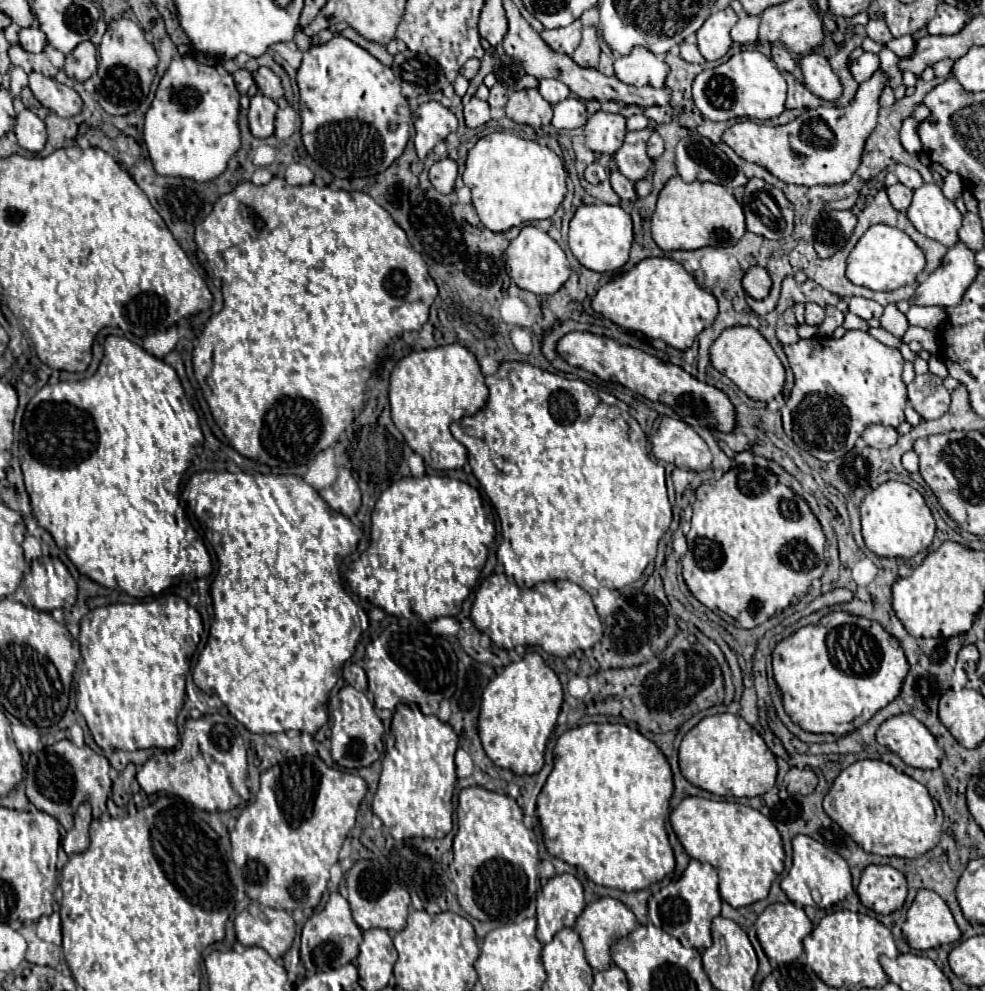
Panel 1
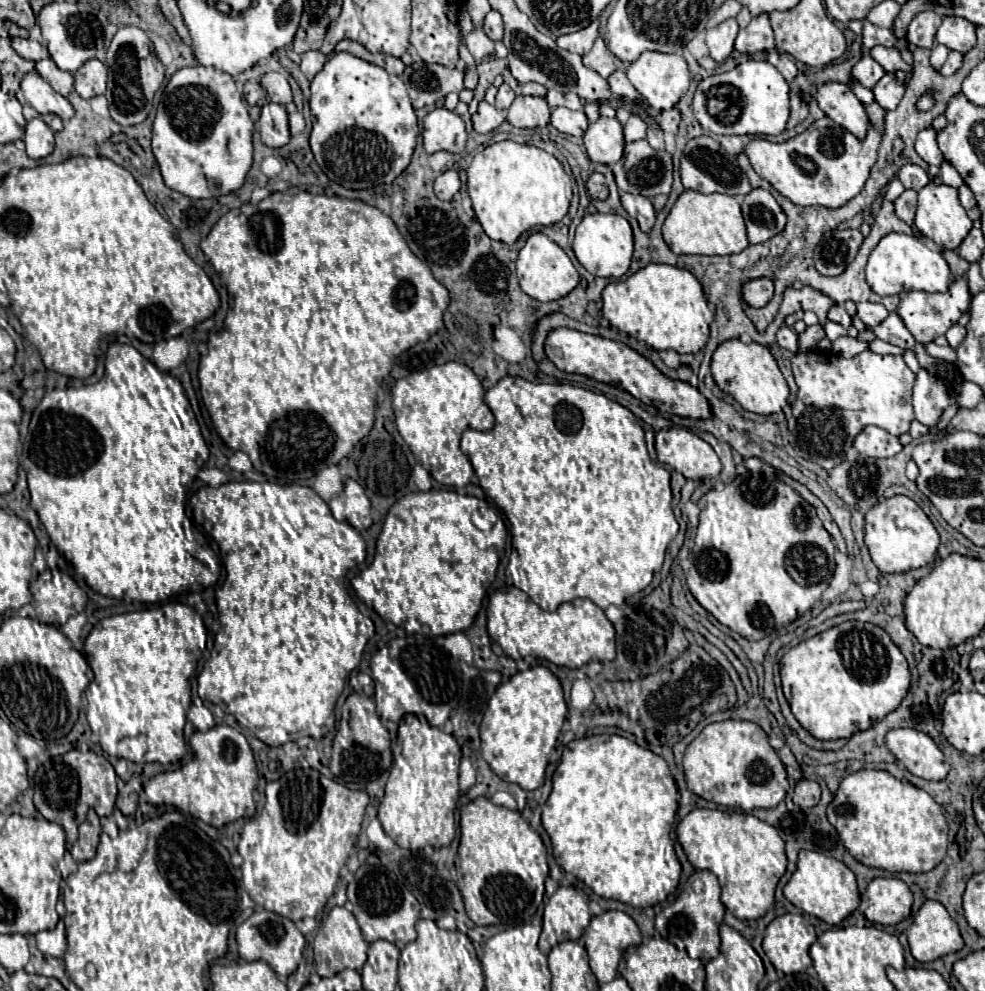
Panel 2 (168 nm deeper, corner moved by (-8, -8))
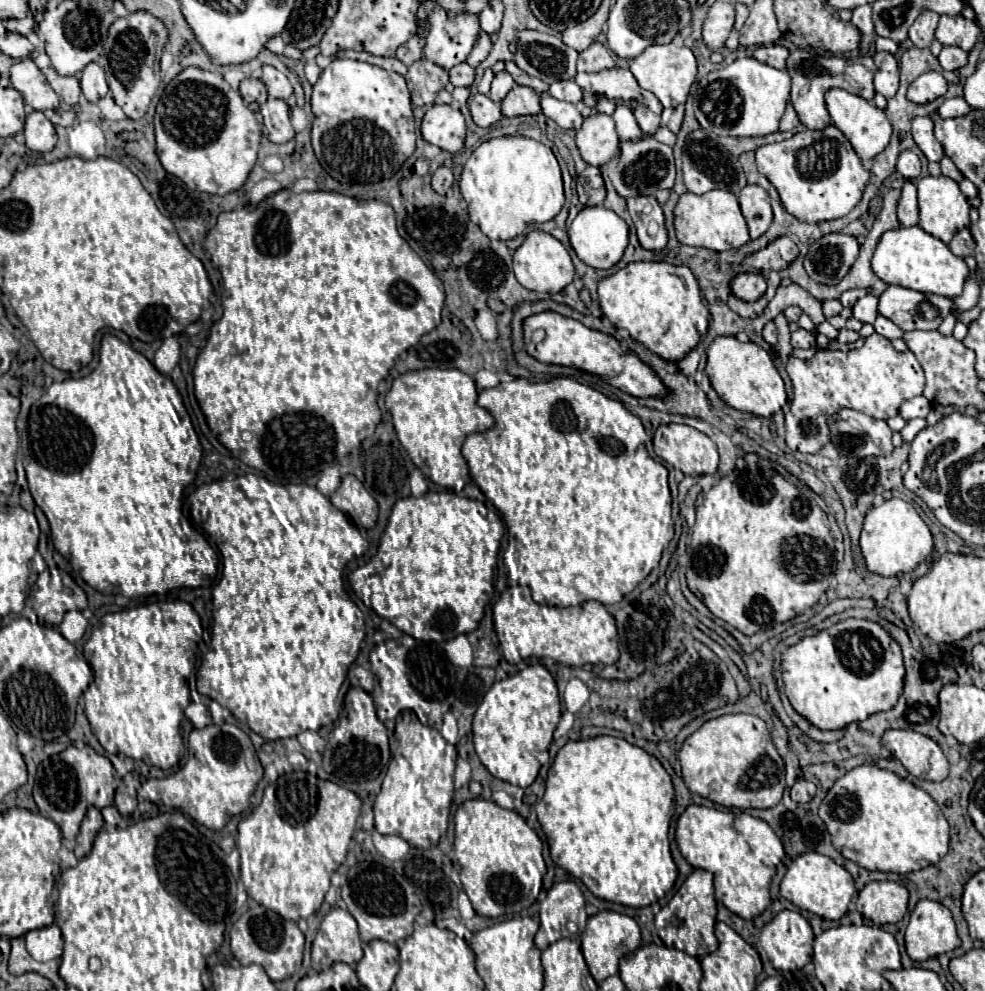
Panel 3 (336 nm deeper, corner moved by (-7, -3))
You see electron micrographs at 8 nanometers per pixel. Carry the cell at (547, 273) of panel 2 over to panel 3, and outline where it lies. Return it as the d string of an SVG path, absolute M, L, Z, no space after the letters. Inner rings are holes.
M541 230L529 232L525 242L517 248L513 256L513 272L521 286L535 292L551 292L551 294L561 292L567 284L573 282L573 276L575 276L575 268L567 248L557 238Z

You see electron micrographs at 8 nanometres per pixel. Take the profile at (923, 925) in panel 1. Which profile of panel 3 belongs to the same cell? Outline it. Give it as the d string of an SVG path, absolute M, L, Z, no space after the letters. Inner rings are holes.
M933 900L917 902L905 930L905 948L911 960L929 960L961 944L951 912Z

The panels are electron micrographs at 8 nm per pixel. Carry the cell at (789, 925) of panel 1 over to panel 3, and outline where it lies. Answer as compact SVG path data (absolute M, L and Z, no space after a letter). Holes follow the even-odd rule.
M783 910L769 924L765 924L761 938L754 948L761 961L771 960L775 970L785 972L799 970L811 962L813 956L811 942L813 942L811 924L799 912Z

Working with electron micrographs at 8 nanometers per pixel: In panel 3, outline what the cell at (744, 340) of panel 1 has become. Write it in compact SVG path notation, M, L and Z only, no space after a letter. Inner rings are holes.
M719 336L707 348L707 368L705 368L713 390L725 404L735 410L749 412L761 418L771 418L787 402L787 392L783 378L773 366L771 356L753 342L739 342L735 336Z

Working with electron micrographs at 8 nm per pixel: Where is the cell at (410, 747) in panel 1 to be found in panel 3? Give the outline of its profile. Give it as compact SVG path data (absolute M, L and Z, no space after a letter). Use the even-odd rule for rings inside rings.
M411 710L401 712L396 718L389 745L392 758L381 786L381 794L377 794L373 804L375 830L379 834L401 836L413 848L435 846L449 824L457 750L445 742L439 730L421 724Z

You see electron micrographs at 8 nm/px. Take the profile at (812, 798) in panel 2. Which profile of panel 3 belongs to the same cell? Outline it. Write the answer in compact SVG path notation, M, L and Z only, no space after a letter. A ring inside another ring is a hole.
M799 778L791 788L791 798L797 803L808 803L813 796L815 796L815 784L805 778Z

